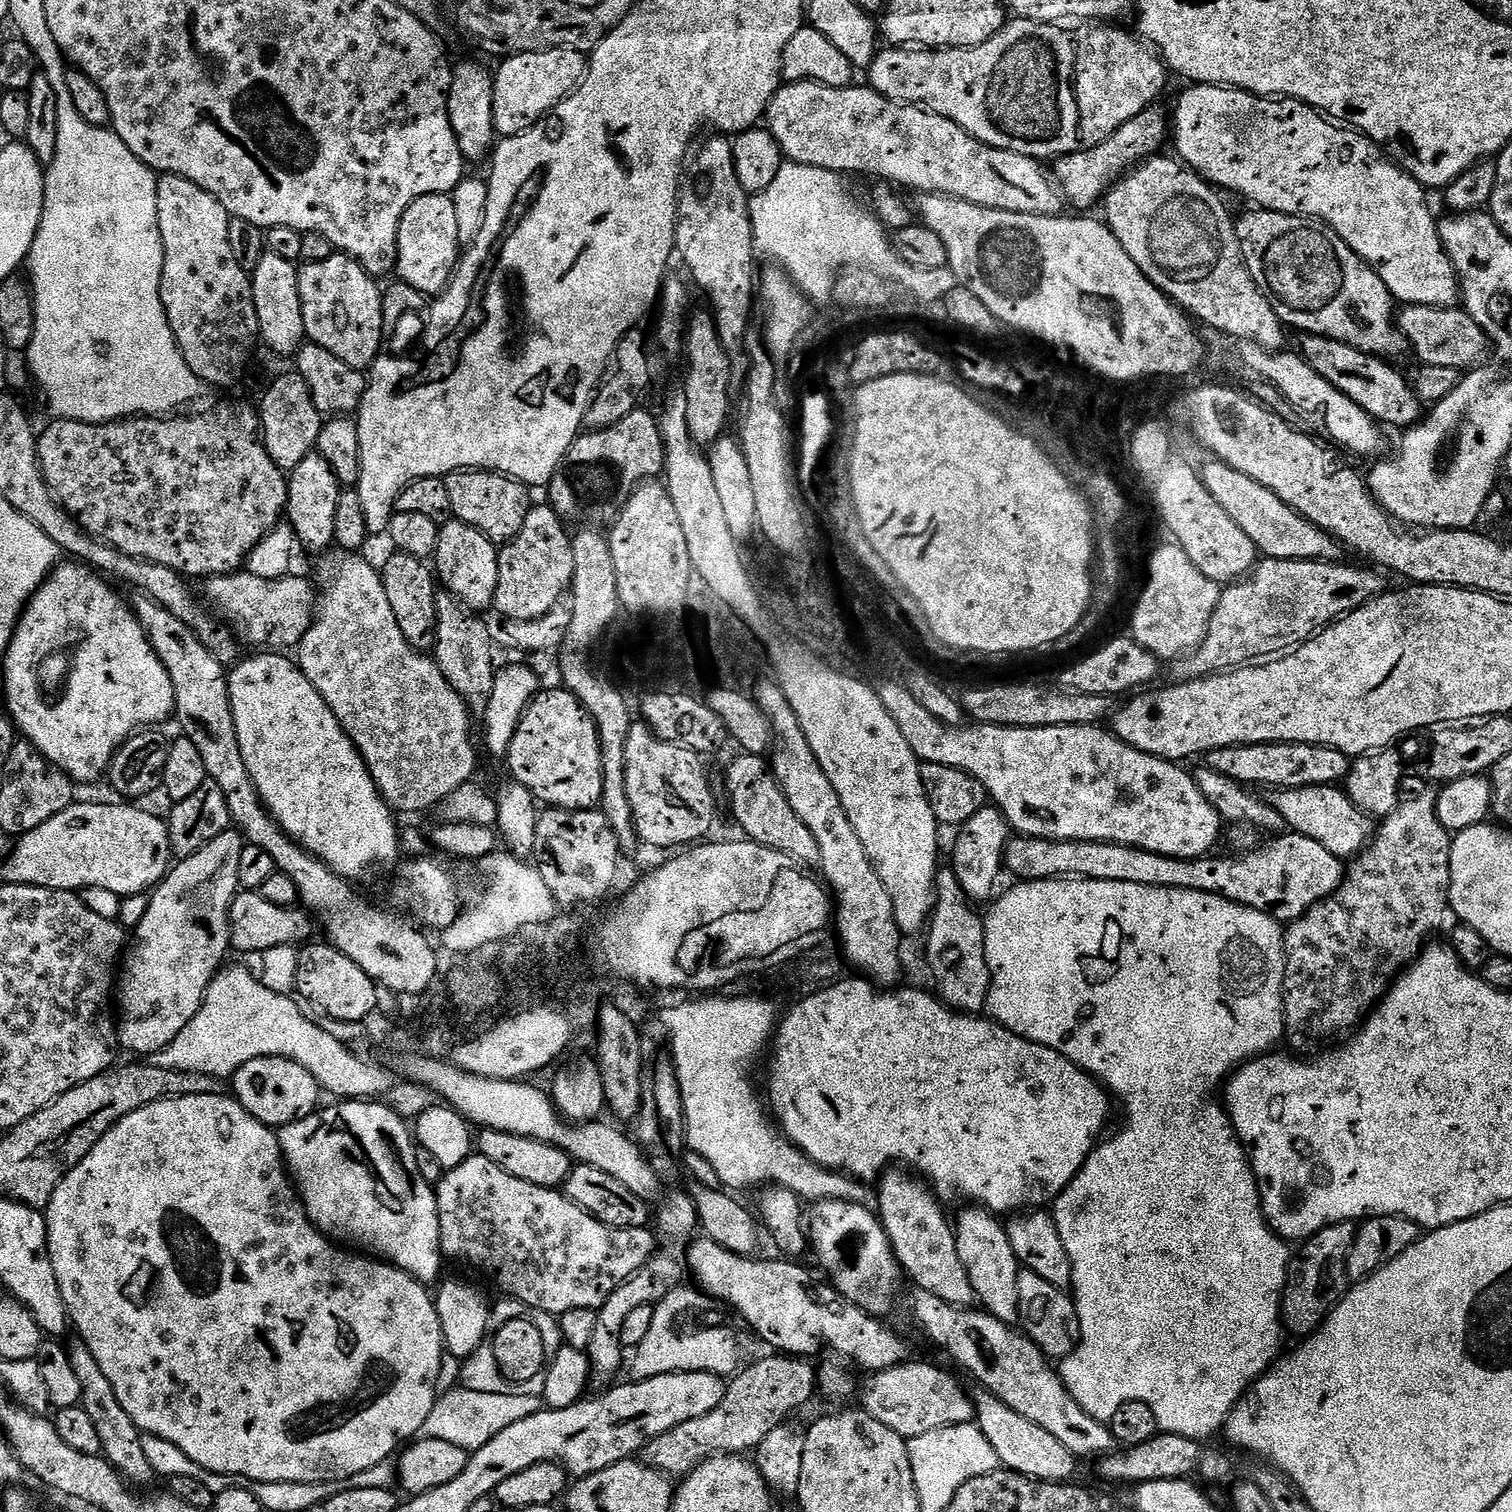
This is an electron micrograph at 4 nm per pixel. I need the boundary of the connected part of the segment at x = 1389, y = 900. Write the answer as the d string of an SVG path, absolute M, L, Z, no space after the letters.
M1431 791L1422 793L1417 800L1401 799L1397 803L1396 809L1379 821L1368 847L1347 865L1344 880L1340 883L1340 889L1334 895L1328 896L1322 902L1315 904L1313 908L1308 908L1306 914L1302 914L1302 918L1292 921L1284 928L1284 1026L1287 1032L1286 1040L1287 1043L1292 1043L1293 1049L1291 1048L1291 1051L1293 1053L1312 1054L1317 1051L1315 1048L1319 1044L1329 1043L1328 1045L1331 1045L1333 1042L1343 1041L1349 1033L1364 1023L1368 1013L1384 999L1384 995L1388 993L1392 986L1392 981L1424 951L1426 941L1429 939L1427 936L1431 932L1439 930L1444 915L1447 917L1450 912L1448 891L1450 890L1452 838L1453 833L1445 830L1442 824L1438 822L1436 797Z

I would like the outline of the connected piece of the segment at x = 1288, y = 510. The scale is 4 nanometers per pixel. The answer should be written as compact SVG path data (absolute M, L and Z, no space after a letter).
M1215 458L1209 459L1205 468L1199 469L1200 480L1210 490L1210 498L1234 518L1234 522L1254 542L1257 553L1270 560L1326 560L1336 562L1341 559L1342 545L1333 536L1326 534L1314 522L1310 522L1298 510L1294 510L1274 490L1262 486L1262 482L1254 482L1254 478L1246 478L1230 465Z

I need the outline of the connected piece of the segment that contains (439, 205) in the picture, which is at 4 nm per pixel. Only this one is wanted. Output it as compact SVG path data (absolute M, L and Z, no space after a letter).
M439 192L419 196L402 214L398 228L398 258L395 275L401 285L418 290L421 297L435 298L445 292L460 262L462 245L451 195Z

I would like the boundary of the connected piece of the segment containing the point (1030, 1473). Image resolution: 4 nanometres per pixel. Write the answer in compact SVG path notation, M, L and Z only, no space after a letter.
M977 1391L974 1396L976 1406L975 1423L986 1434L986 1442L994 1446L994 1454L998 1454L1000 1464L1009 1472L1017 1472L1032 1480L1049 1482L1068 1482L1076 1472L1077 1457L1058 1442L1051 1434L1046 1434L1042 1426L1034 1426L1030 1418L1022 1418L1022 1414L1014 1414L1006 1402L1002 1402L993 1392Z

